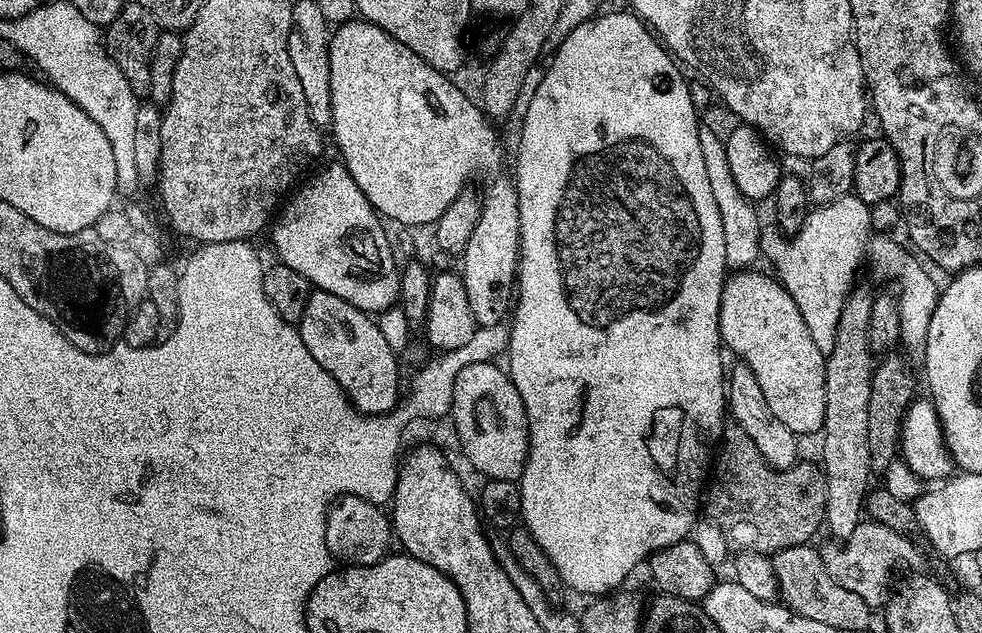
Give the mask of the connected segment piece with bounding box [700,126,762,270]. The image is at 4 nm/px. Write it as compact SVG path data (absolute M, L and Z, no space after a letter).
M700 129L700 145L702 159L706 161L706 174L710 178L710 190L714 193L714 202L718 202L718 214L722 216L722 238L726 238L726 262L729 269L748 270L756 259L762 256L762 235L760 236L760 220L756 217L753 201L748 200L734 186L734 178L730 174L730 166L726 166L723 139L708 129Z

